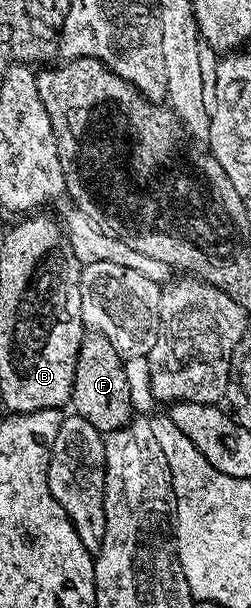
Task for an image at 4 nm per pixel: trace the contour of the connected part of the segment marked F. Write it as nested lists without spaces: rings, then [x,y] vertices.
[[[88,331],[78,349],[78,365],[74,373],[74,385],[70,407],[75,414],[82,416],[94,429],[102,433],[117,431],[132,422],[132,383],[128,380],[124,356],[102,337],[102,333]]]

